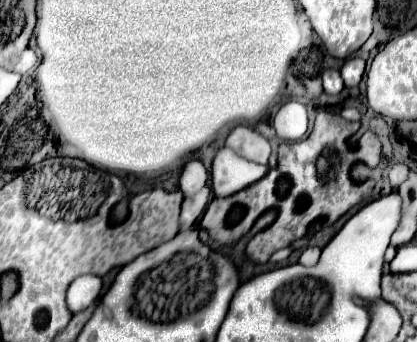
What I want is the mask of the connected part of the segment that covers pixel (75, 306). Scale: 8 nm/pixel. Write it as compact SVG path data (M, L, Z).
M96 275L76 277L66 291L66 305L68 305L70 313L78 313L78 311L84 311L86 307L90 307L96 301L96 297L100 295L100 289L102 289L102 279Z

